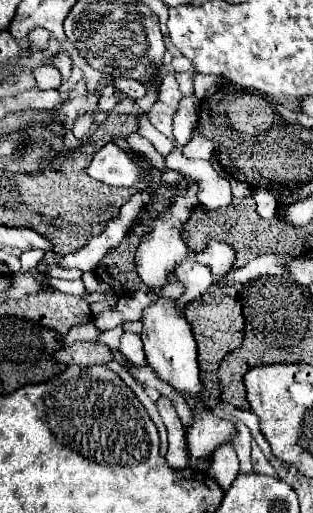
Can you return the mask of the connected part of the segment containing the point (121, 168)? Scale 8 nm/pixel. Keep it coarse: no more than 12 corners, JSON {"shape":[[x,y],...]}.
{"shape":[[109,142],[96,152],[88,174],[108,186],[150,186],[162,170],[142,170]]}

